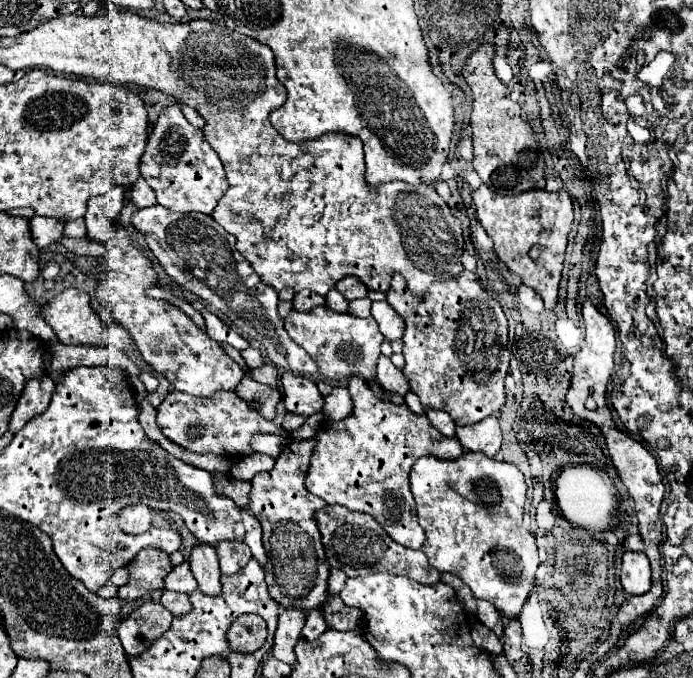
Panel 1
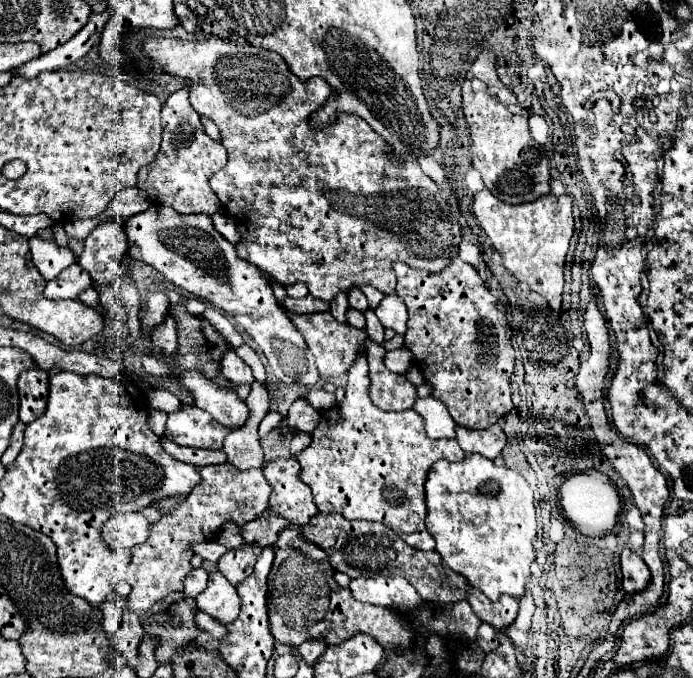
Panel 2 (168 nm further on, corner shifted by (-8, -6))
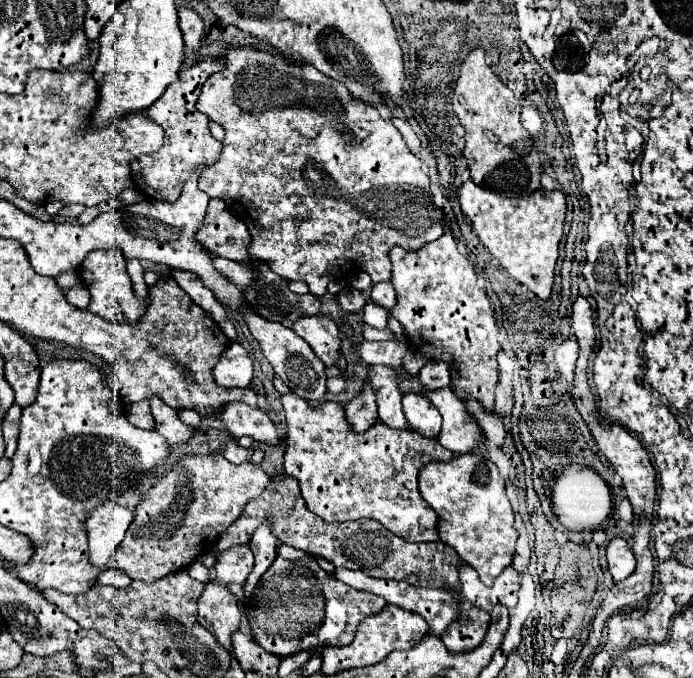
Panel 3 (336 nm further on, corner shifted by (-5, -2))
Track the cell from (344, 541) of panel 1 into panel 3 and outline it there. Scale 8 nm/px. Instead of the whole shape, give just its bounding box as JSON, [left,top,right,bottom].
[215,476,461,588]

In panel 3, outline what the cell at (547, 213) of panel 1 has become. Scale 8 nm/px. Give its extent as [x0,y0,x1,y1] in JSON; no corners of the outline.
[459,180,565,300]

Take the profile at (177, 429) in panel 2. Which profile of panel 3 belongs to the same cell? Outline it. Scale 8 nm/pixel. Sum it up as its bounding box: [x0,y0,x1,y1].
[151,396,199,446]

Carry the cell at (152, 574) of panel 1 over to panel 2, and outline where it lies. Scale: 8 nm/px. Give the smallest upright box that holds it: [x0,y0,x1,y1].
[116,462,272,662]

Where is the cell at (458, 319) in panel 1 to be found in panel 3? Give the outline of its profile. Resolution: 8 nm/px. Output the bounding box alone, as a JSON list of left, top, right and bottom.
[389,232,499,408]

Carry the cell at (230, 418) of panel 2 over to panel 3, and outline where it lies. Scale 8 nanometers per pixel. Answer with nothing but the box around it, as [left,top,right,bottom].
[219,402,281,444]

